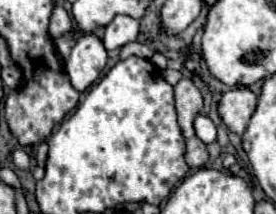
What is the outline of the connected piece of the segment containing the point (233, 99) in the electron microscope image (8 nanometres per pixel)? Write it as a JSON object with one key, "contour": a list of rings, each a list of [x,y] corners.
{"contour":[[[232,88],[222,94],[218,102],[218,116],[232,132],[242,134],[246,130],[248,118],[256,110],[256,102],[258,96],[248,88]]]}

